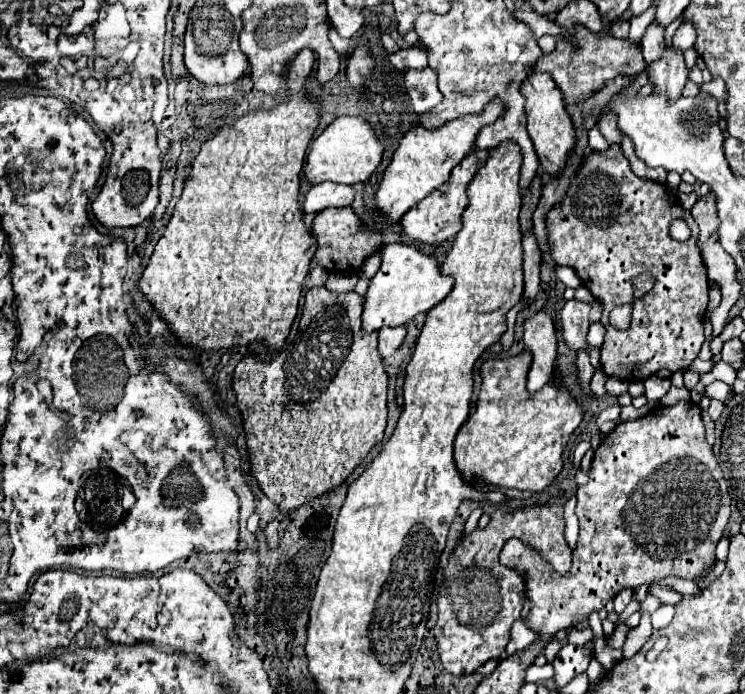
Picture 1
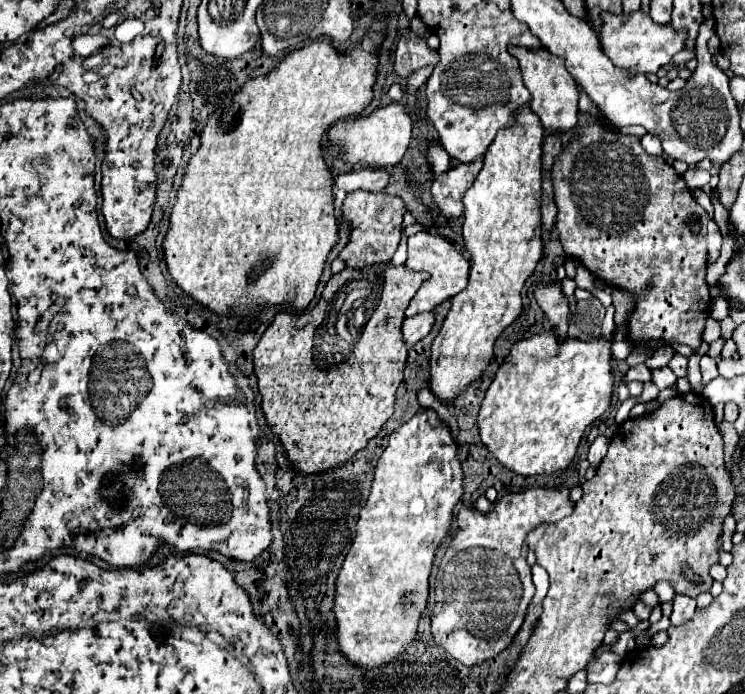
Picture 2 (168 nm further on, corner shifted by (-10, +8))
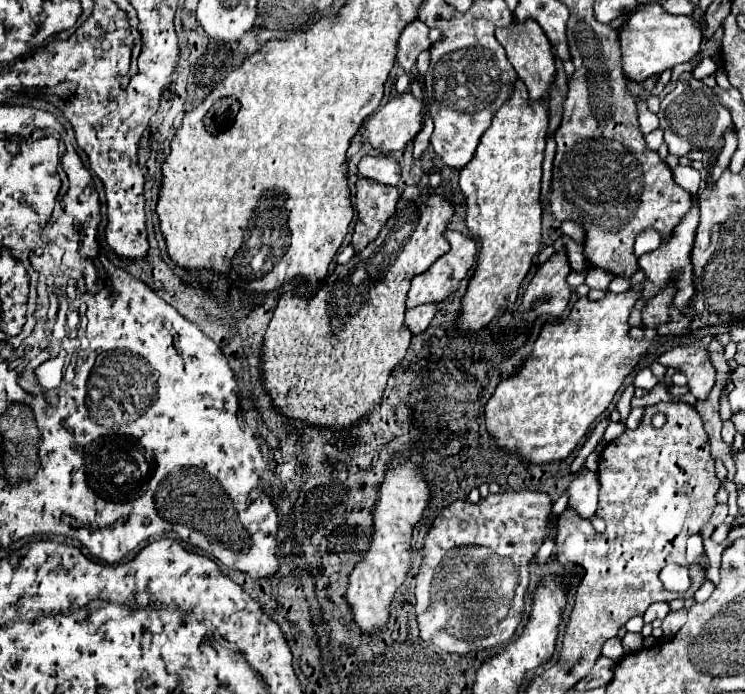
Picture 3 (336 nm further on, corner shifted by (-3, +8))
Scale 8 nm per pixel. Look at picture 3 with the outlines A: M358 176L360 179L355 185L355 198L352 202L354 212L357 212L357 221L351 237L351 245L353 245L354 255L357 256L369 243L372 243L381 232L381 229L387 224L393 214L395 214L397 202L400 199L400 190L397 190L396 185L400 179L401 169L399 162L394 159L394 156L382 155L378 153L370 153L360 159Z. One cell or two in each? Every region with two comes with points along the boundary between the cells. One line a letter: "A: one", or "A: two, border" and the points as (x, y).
A: two, border (360, 178), (369, 178), (383, 184), (395, 186)

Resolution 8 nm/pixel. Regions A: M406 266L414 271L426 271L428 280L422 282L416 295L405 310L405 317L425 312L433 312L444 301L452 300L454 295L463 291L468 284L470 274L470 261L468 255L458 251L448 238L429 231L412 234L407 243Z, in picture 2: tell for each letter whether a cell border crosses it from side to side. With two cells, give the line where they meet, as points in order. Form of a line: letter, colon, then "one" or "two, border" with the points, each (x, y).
A: one

